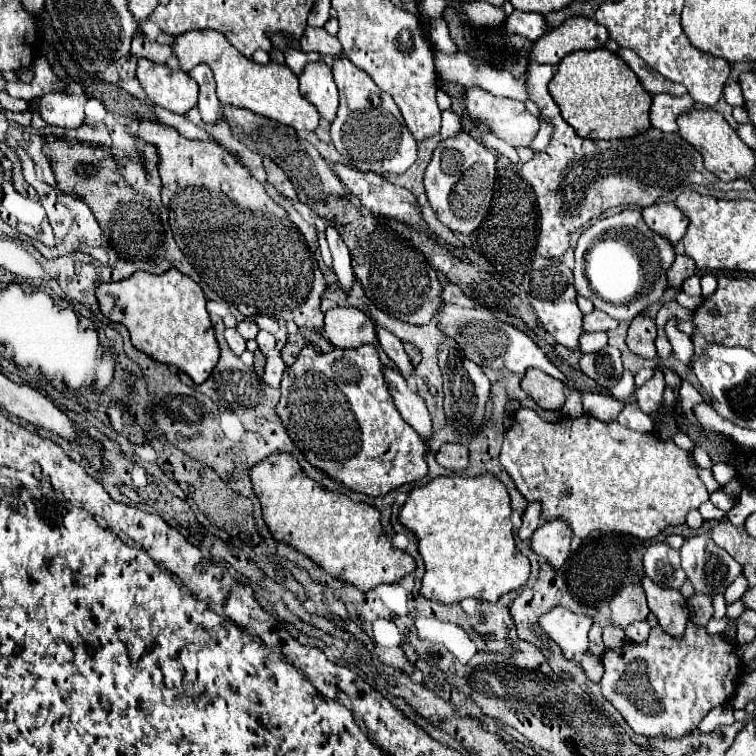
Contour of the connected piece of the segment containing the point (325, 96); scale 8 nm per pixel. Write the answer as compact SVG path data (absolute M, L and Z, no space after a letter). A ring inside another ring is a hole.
M312 62L300 76L300 94L314 104L318 114L332 122L338 110L338 90L332 78L332 70L326 62Z

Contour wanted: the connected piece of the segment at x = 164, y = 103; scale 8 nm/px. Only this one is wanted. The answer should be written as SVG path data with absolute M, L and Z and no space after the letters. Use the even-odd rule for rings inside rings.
M138 60L136 76L154 104L176 114L186 114L196 106L198 84L182 70L172 70L166 64L158 66L150 60Z

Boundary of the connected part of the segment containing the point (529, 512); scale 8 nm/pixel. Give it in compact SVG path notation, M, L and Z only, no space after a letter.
M534 502L534 504L528 504L524 516L522 516L522 526L518 530L518 536L522 540L530 540L530 536L534 534L534 530L540 526L542 522L542 516L540 516L540 504Z

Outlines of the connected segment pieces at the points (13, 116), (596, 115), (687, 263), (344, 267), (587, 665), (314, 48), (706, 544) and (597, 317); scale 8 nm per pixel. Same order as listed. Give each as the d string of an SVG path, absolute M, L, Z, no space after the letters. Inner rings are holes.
M2 108L1 110L8 120L12 120L12 122L16 122L20 126L30 126L30 118L32 118L30 112L11 112Z
M606 48L580 50L580 52L572 52L564 56L562 62L556 66L556 74L550 80L548 90L554 102L558 104L562 118L576 130L578 136L584 136L590 140L620 140L620 138L632 138L636 134L650 130L648 114L650 114L652 96L642 88L636 74L630 72L628 64L624 64L620 56L616 56L614 52Z
M676 256L674 262L672 262L672 266L670 266L670 270L668 270L668 274L666 274L668 276L668 286L680 290L682 282L688 276L692 276L694 270L696 270L696 266L694 266L692 258L688 258L688 256Z
M328 224L328 228L326 228L326 240L328 240L330 252L332 252L332 258L334 258L336 280L340 284L340 288L346 294L350 294L352 284L354 284L354 274L352 274L352 266L350 266L350 252L348 252L346 244L340 240L340 234L338 234L336 226Z
M586 654L584 660L582 660L582 668L584 668L586 676L588 676L592 682L600 682L600 678L602 678L602 674L604 674L604 668L602 668L600 658L594 658L592 654Z
M308 26L300 38L300 48L302 52L318 52L322 56L342 56L342 44L324 28Z
M710 534L686 538L680 556L682 568L698 594L724 594L724 590L742 574L742 566L718 548Z
M596 308L584 316L584 332L608 332L616 326L618 326L618 320L614 320L612 316Z

